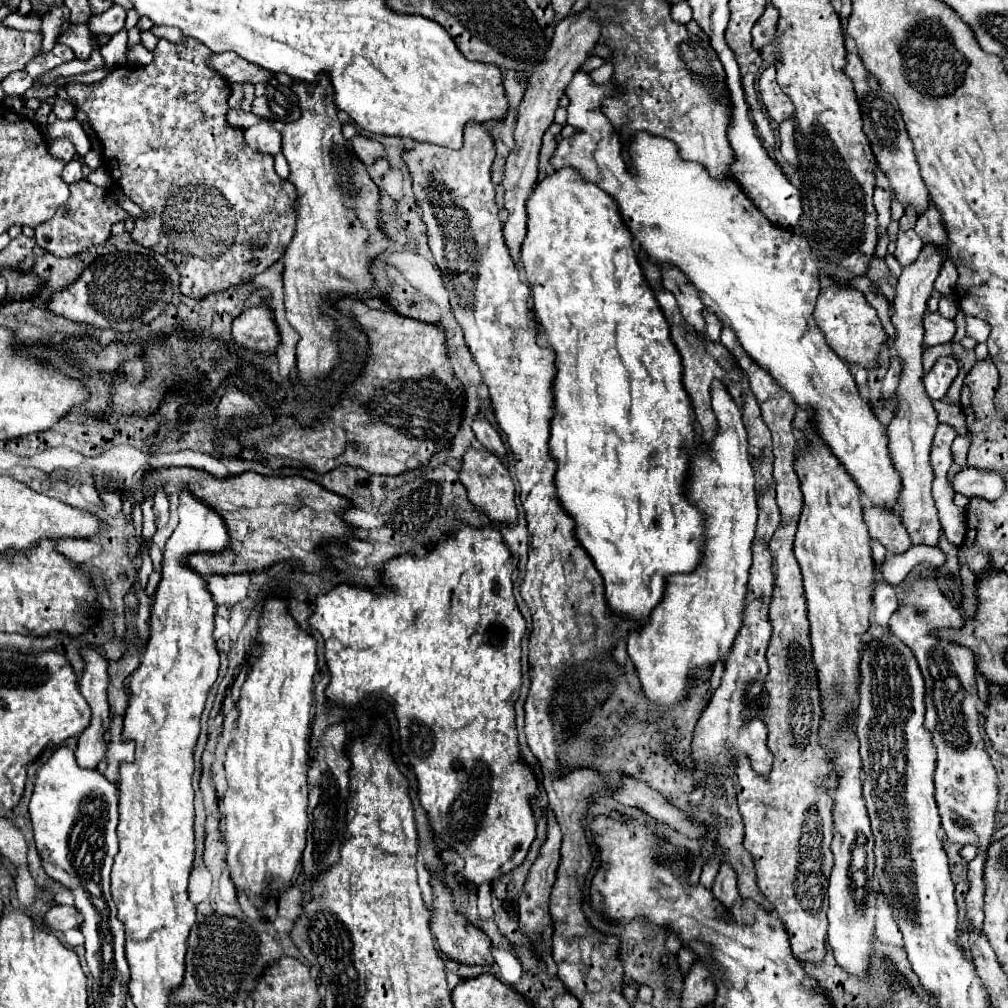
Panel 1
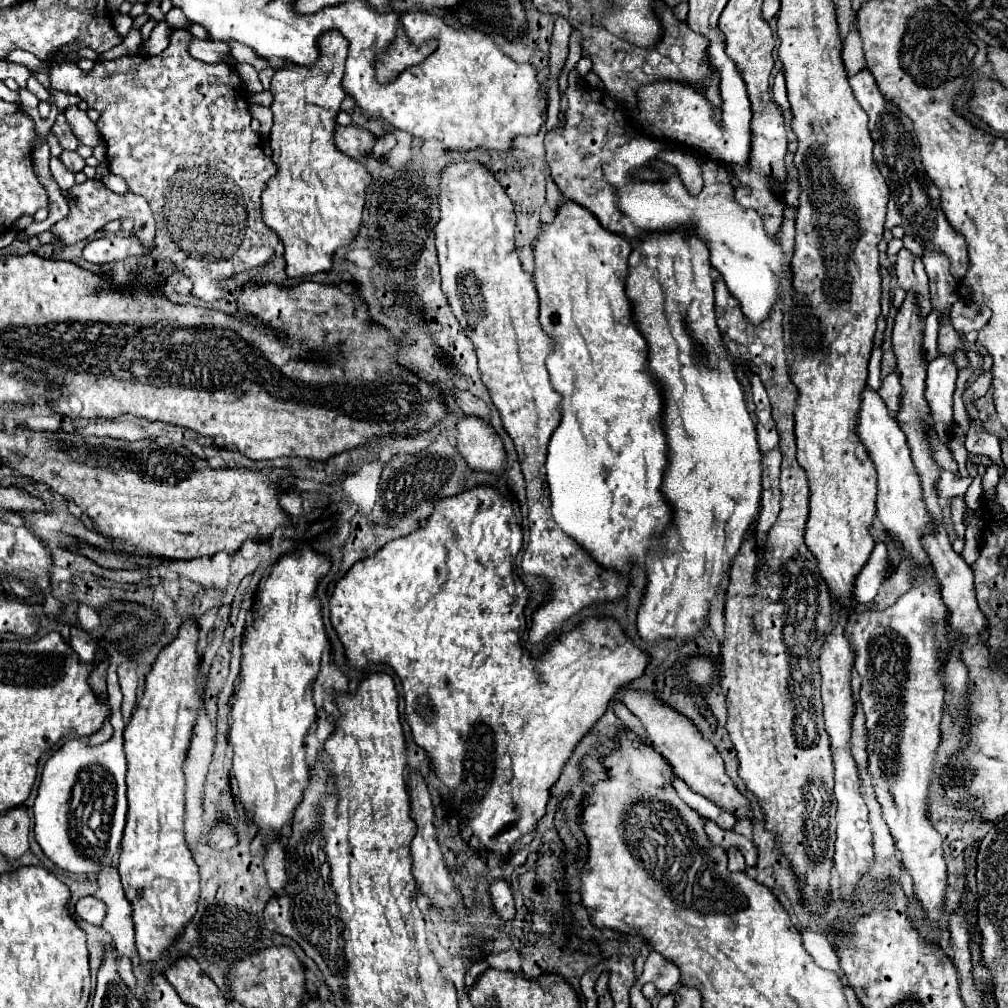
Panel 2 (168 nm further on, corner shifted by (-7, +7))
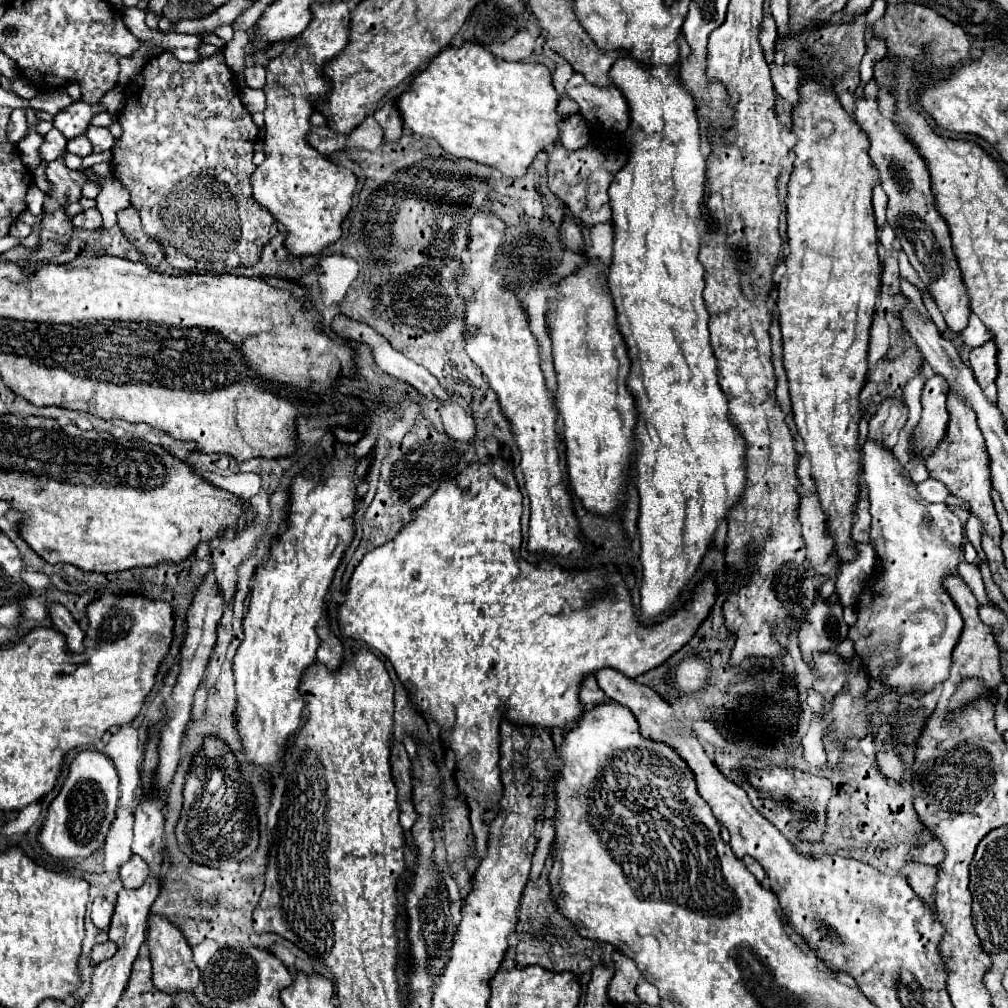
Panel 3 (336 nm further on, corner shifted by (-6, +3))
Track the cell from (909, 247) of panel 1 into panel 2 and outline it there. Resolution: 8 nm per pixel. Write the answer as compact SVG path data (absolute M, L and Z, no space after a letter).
M906 247L900 249L896 259L896 275L898 285L904 291L912 291L920 299L920 315L926 317L932 311L930 295L928 295L928 275L924 273L924 263L918 255L908 251Z

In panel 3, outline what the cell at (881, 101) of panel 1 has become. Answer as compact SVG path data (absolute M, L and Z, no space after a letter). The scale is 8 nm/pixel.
M871 79L865 85L865 99L855 101L855 121L865 131L869 139L869 157L873 167L879 171L881 187L887 193L887 221L895 229L895 235L901 243L901 249L907 253L909 263L919 273L921 281L927 285L929 293L933 295L947 329L959 335L967 327L969 299L965 293L965 283L961 279L961 269L957 265L957 257L951 249L949 227L943 215L937 211L933 193L931 193L931 179L925 161L919 157L915 147L899 133L897 125L879 113L877 105L877 91L879 85Z

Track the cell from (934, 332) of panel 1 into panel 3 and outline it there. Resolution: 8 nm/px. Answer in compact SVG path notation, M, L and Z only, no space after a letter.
M971 315L967 329L961 333L961 339L969 347L979 347L991 339L991 331L981 323L981 319L977 315Z

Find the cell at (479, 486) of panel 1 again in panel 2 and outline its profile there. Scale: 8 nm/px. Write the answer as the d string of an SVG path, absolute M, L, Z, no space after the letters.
M462 417L458 423L458 451L476 473L500 473L506 467L502 439L492 425L478 417Z

